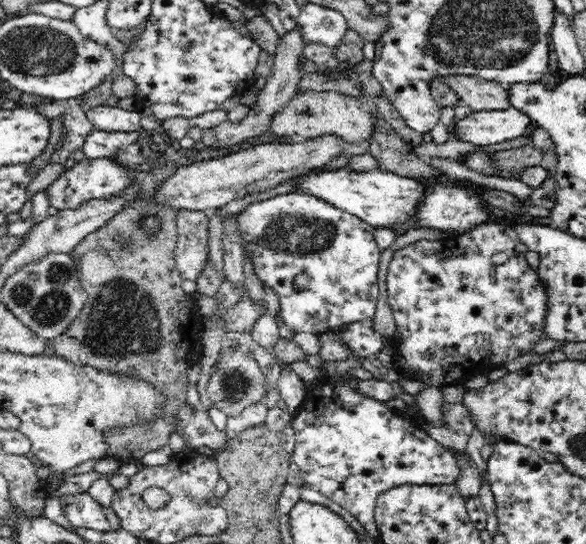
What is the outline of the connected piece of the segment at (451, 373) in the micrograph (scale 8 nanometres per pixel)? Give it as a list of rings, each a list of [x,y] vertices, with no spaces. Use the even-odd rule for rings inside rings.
[[[487,222],[464,234],[439,240],[421,239],[393,253],[386,284],[396,327],[396,340],[392,345],[394,368],[404,376],[418,377],[425,384],[417,395],[413,395],[415,407],[407,406],[407,410],[428,425],[440,427],[445,422],[442,387],[455,383],[467,385],[473,375],[509,363],[529,352],[533,343],[545,339],[540,331],[544,321],[545,289],[536,269],[525,259],[529,248],[517,237],[514,227]],[[495,253],[505,253],[509,258],[503,264],[493,265],[491,257]]]

